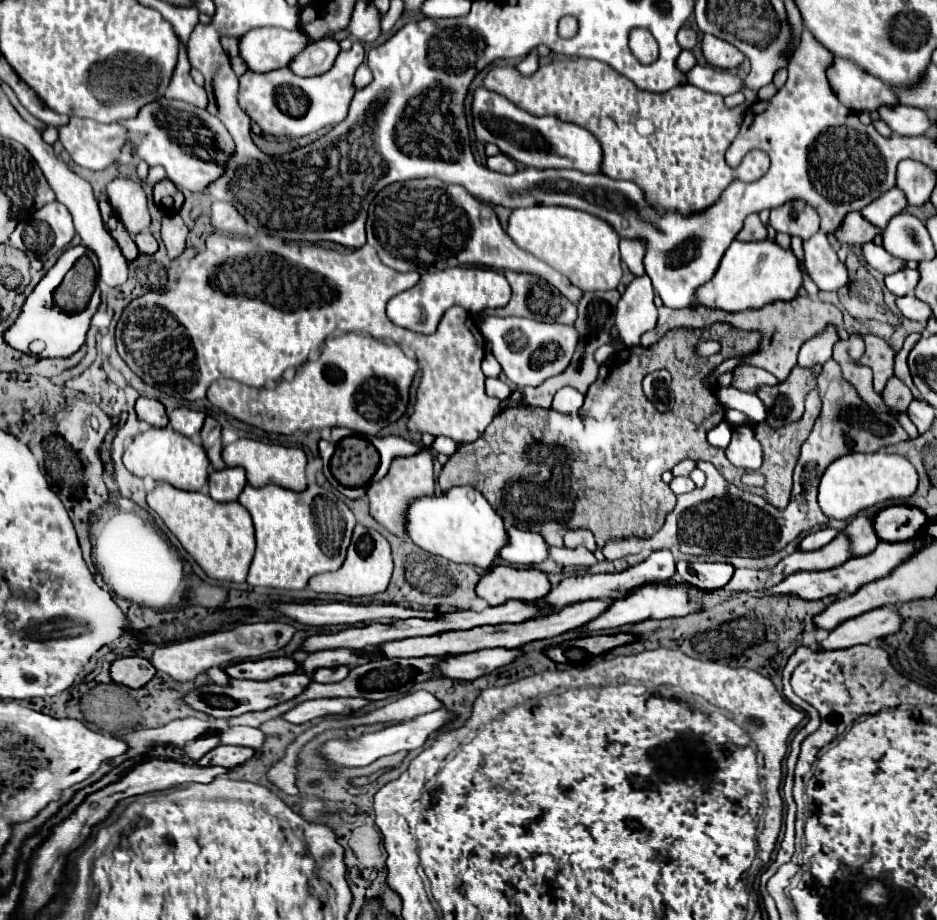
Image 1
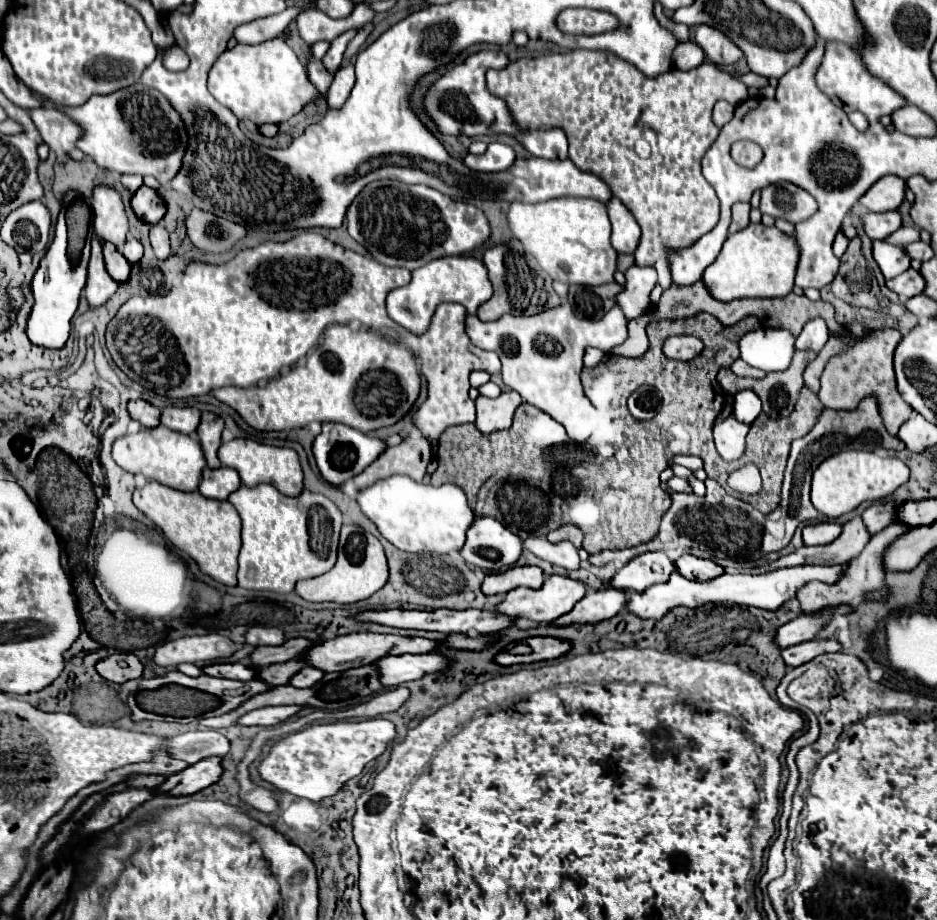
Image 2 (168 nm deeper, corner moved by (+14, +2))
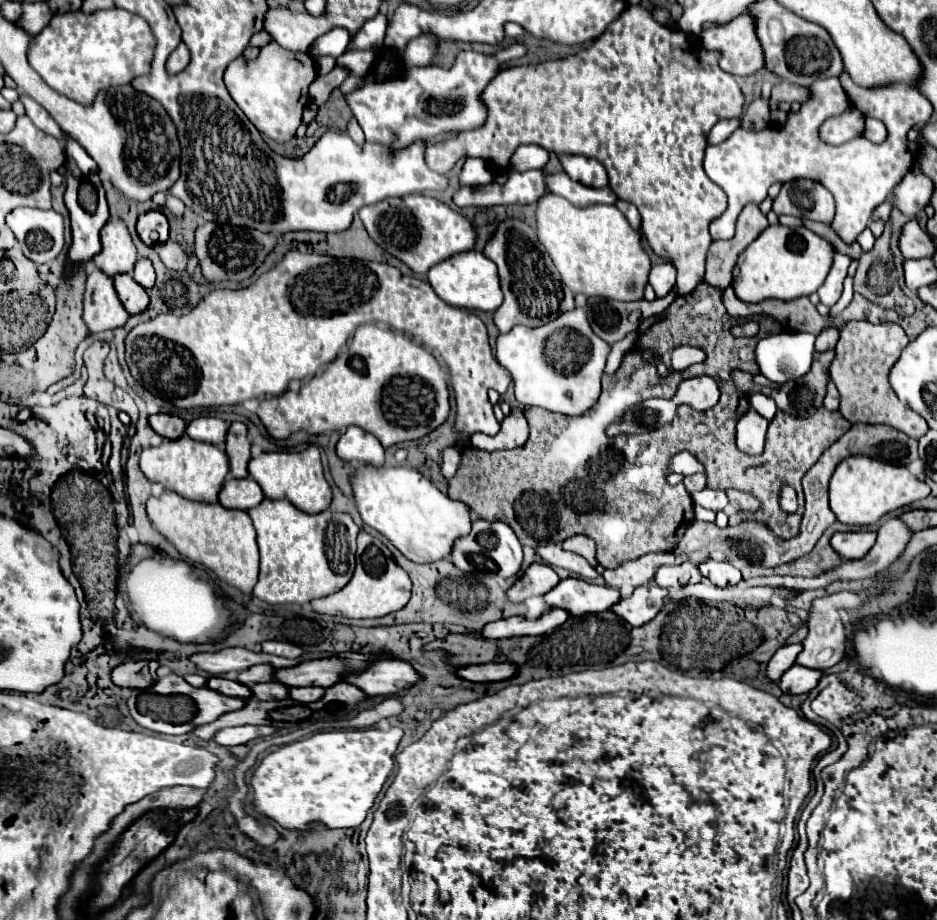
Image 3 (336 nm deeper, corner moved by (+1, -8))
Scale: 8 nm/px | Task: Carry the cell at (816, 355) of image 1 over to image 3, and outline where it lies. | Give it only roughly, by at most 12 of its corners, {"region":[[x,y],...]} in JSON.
{"region":[[826,328],[816,338],[816,352],[834,350],[838,330]]}

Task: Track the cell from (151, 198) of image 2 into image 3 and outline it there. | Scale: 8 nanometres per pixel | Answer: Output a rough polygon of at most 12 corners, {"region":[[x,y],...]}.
{"region":[[160,210],[138,216],[136,230],[146,246],[168,240]]}

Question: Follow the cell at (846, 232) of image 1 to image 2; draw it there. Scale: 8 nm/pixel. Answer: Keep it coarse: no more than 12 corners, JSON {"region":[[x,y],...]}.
{"region":[[897,210],[867,212],[863,226],[871,240],[885,240],[901,228]]}

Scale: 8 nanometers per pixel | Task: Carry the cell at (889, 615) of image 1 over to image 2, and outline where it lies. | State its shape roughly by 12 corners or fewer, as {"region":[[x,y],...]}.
{"region":[[835,638],[803,642],[781,650],[787,666],[811,662],[819,654],[839,652]]}

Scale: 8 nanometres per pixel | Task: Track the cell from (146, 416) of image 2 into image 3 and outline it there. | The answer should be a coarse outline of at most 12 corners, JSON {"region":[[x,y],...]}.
{"region":[[172,414],[148,418],[154,432],[164,438],[180,438],[184,420]]}

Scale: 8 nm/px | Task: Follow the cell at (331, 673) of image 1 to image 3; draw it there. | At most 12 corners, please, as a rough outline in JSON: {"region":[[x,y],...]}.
{"region":[[290,688],[290,698],[300,704],[316,702],[324,688]]}

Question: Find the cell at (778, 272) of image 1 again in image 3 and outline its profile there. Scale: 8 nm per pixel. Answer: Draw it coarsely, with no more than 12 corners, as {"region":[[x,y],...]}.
{"region":[[768,226],[734,266],[742,302],[816,292],[834,248]]}

